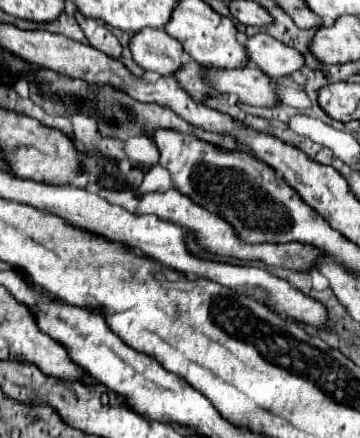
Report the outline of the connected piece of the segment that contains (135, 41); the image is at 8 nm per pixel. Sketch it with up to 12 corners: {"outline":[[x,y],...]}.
{"outline":[[143,28],[129,52],[143,70],[167,76],[183,48],[165,30]]}

